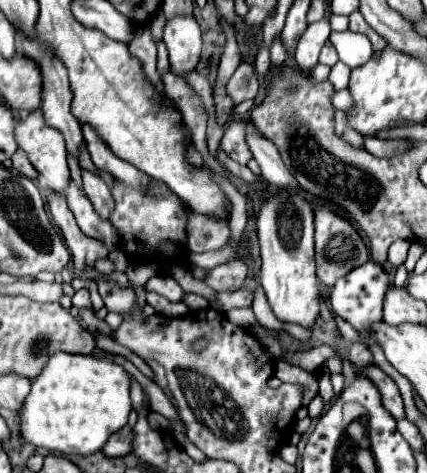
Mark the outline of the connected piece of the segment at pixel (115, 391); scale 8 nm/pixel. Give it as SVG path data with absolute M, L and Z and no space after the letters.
M54 354L48 366L32 380L32 392L26 396L20 410L20 434L24 440L36 448L46 448L50 452L68 454L94 454L102 450L108 436L118 432L128 424L128 414L132 410L130 402L130 380L122 366L110 360L98 360L94 356L80 354Z

